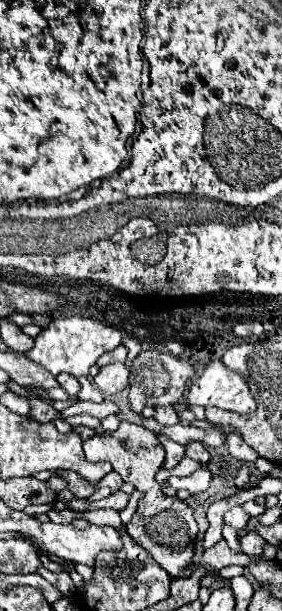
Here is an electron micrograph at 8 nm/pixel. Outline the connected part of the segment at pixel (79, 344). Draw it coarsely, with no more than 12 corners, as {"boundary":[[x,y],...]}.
{"boundary":[[94,318],[52,320],[26,356],[88,376],[122,334]]}

